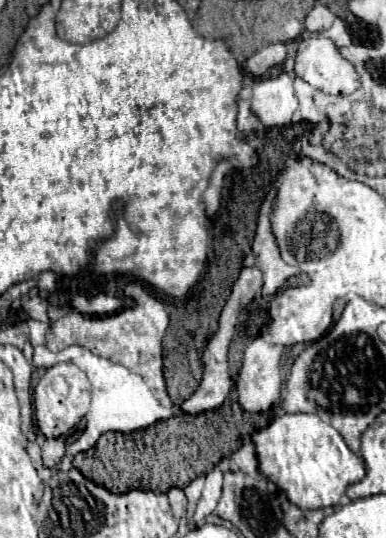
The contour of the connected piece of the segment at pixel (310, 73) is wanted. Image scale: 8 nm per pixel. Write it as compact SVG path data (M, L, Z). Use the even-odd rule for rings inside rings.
M304 30L301 34L293 69L295 69L297 77L301 77L309 85L313 85L329 95L349 95L359 87L359 77L355 73L355 67L339 55L337 45L331 39L325 39L319 33L309 33Z

